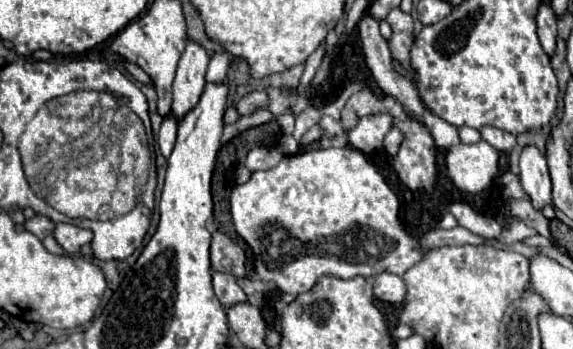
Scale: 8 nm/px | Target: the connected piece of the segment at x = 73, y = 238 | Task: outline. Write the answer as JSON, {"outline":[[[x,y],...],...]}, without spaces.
{"outline":[[[58,223],[54,239],[64,247],[66,253],[76,253],[84,243],[92,241],[92,231],[84,227],[68,227],[68,223]]]}

